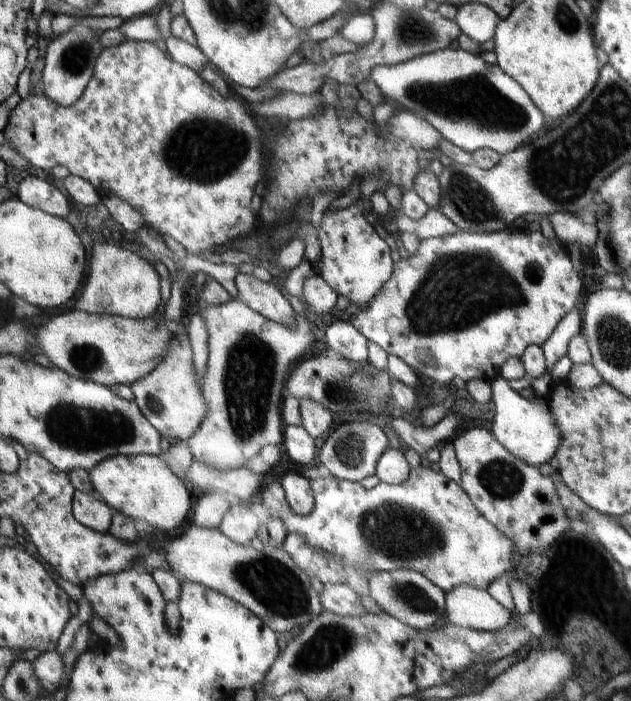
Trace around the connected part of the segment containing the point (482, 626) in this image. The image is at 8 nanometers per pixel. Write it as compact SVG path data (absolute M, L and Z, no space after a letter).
M458 586L445 594L447 614L441 622L481 632L496 632L510 624L513 614L497 602L487 590Z

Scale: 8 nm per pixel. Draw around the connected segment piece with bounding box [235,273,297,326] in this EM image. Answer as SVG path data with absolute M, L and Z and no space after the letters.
M237 273L235 285L237 300L273 322L294 326L297 314L281 292L277 281L264 283L253 275Z

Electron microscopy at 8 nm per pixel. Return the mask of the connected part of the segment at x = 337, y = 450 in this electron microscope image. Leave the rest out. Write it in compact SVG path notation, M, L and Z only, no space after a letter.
M365 421L345 422L339 425L334 432L328 436L321 448L317 450L317 458L319 458L320 464L324 465L324 467L330 471L331 476L341 480L360 483L364 478L376 473L377 461L387 449L389 449L388 438L378 425Z

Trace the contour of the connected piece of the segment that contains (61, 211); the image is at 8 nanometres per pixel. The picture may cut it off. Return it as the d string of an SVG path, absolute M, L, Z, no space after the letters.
M29 175L20 182L16 198L27 206L61 219L66 219L70 213L66 196L47 180L36 176Z

